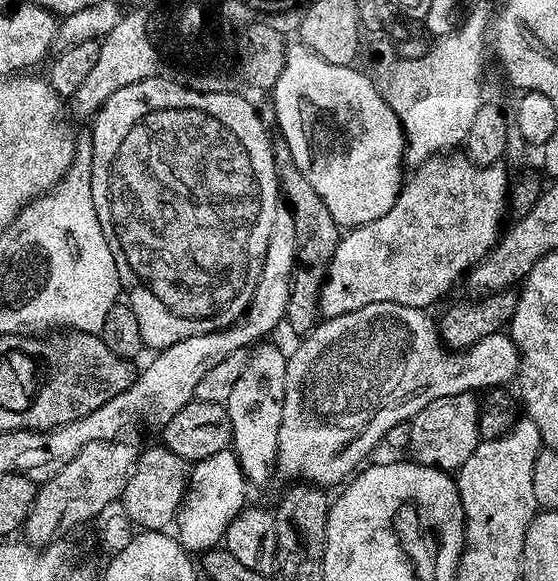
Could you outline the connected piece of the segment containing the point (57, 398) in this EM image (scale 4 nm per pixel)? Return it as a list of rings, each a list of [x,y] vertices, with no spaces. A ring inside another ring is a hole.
[[[75,333],[69,337],[63,343],[59,359],[54,362],[52,360],[46,370],[49,381],[40,384],[42,394],[38,402],[35,407],[31,407],[31,411],[27,411],[27,423],[31,423],[31,431],[49,431],[52,427],[60,427],[79,419],[105,405],[105,401],[120,391],[129,389],[133,375],[127,372],[128,360],[113,353],[100,339]]]

